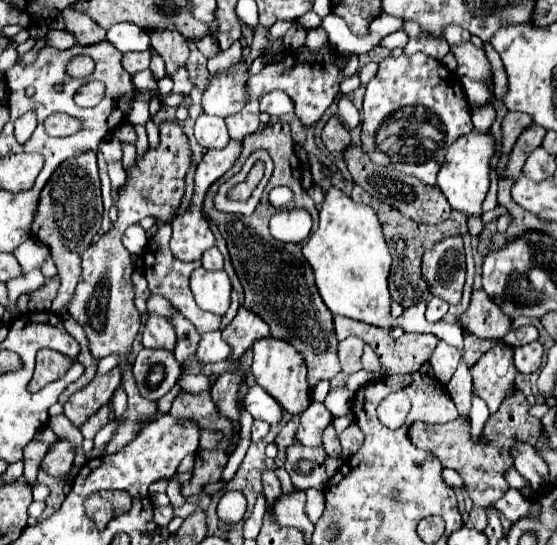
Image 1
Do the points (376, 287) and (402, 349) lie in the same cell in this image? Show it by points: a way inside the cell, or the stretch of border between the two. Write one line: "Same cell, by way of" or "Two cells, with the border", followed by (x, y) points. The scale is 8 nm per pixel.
Two cells, with the border (334, 315), (346, 316), (347, 318), (358, 320), (362, 323), (373, 325), (377, 328), (386, 329)

